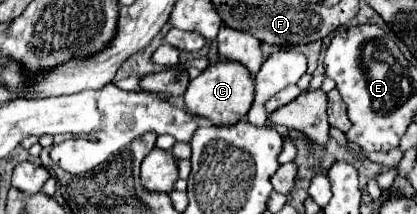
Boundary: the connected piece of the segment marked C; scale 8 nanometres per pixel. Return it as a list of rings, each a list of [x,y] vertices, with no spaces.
[[[217,61],[201,71],[199,77],[189,81],[183,97],[191,115],[195,113],[199,117],[205,117],[213,125],[233,125],[249,111],[255,97],[255,83],[251,73],[245,71],[243,65],[237,65],[237,61]]]

